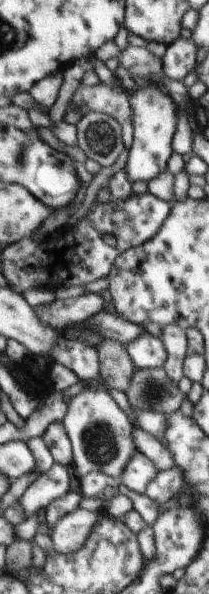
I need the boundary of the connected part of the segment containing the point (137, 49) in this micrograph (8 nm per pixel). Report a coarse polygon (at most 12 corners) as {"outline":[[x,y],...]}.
{"outline":[[131,45],[120,63],[132,77],[164,76],[166,61]]}

